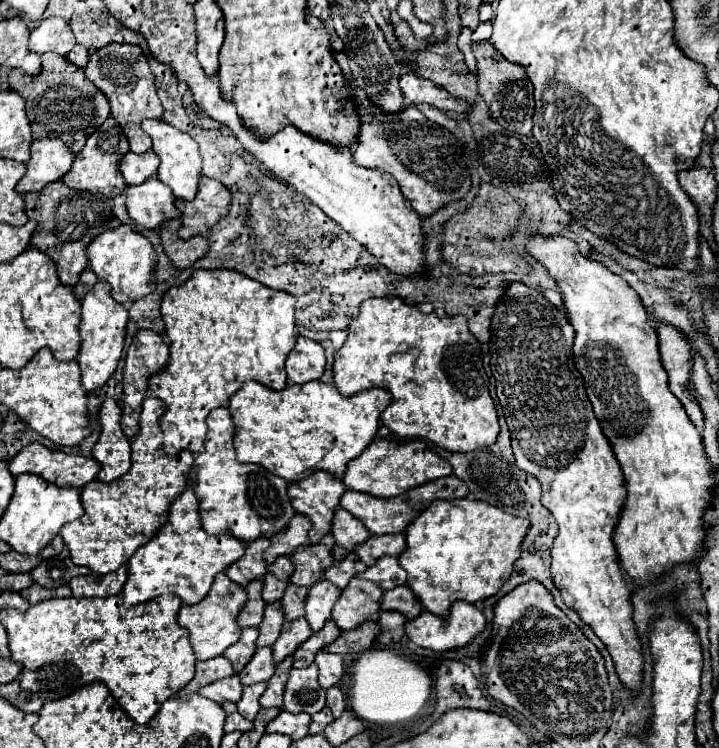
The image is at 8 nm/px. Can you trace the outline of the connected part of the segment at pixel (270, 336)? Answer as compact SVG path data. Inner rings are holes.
M193 270L191 278L175 288L169 288L161 300L161 318L165 322L165 336L169 342L167 366L149 378L149 390L165 404L165 412L159 420L163 432L163 450L169 456L181 450L201 452L205 444L207 424L205 418L213 408L227 406L231 394L239 390L247 380L261 382L267 388L283 390L287 384L285 358L293 350L295 334L295 304L297 298L283 290L267 288L253 278L243 278L235 270Z

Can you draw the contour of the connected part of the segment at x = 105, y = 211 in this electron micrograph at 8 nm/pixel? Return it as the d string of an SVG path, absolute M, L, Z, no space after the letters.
M59 180L53 184L47 184L41 192L25 194L23 200L25 200L25 212L27 212L29 220L37 222L35 234L31 236L31 244L37 246L37 250L47 254L55 262L61 284L73 286L77 282L79 274L87 266L85 246L97 234L101 234L109 228L111 200L93 196L91 192L73 190Z

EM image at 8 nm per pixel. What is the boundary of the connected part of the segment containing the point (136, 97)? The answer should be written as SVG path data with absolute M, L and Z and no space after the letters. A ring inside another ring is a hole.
M107 44L89 56L85 74L107 96L111 104L111 118L115 118L119 126L123 128L129 140L131 152L135 154L147 152L151 148L151 138L145 132L141 132L141 122L145 118L161 118L163 106L157 98L155 84L151 82L149 64L141 48L133 44Z

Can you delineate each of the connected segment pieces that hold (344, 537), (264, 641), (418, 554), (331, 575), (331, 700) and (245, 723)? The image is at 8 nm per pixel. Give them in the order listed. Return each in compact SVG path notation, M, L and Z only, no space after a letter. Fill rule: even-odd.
M343 508L335 510L335 518L331 522L331 534L333 534L337 546L341 546L345 550L353 550L357 544L365 542L371 536L369 530L361 524L361 520L351 516Z
M269 602L265 604L265 612L263 612L263 622L259 624L259 638L257 638L257 646L271 646L281 632L285 618L283 618L283 610L281 610L281 602Z
M457 498L451 502L431 502L419 518L407 526L407 548L399 556L399 566L407 572L407 586L425 610L445 616L451 602L477 602L497 594L511 576L513 562L521 554L521 540L529 522L507 514L487 502Z
M351 552L351 554L347 554L345 558L335 560L323 574L325 574L325 580L333 582L337 588L345 588L347 582L349 582L355 574L363 572L365 568L367 568L367 566L363 566L363 562L359 562L359 558Z
M331 686L327 690L327 706L331 708L331 712L335 714L335 718L341 716L341 712L345 710L345 698L343 698L343 692L337 688L337 686Z
M223 702L223 708L227 710L227 722L225 722L225 732L233 732L233 730L241 730L247 732L253 728L253 722L249 722L247 718L243 718L239 712L235 712L235 704L233 702Z

